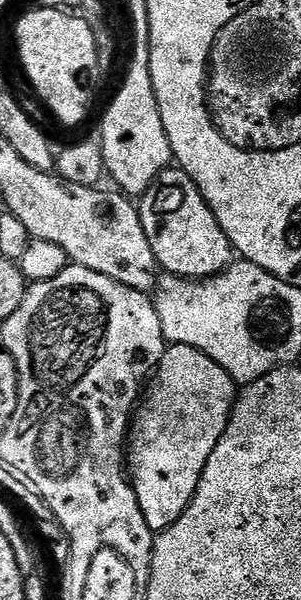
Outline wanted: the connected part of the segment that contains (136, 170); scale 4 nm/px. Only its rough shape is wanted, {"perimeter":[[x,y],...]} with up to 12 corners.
{"perimeter":[[151,34],[103,115],[106,174],[146,193],[173,156],[151,76]]}

